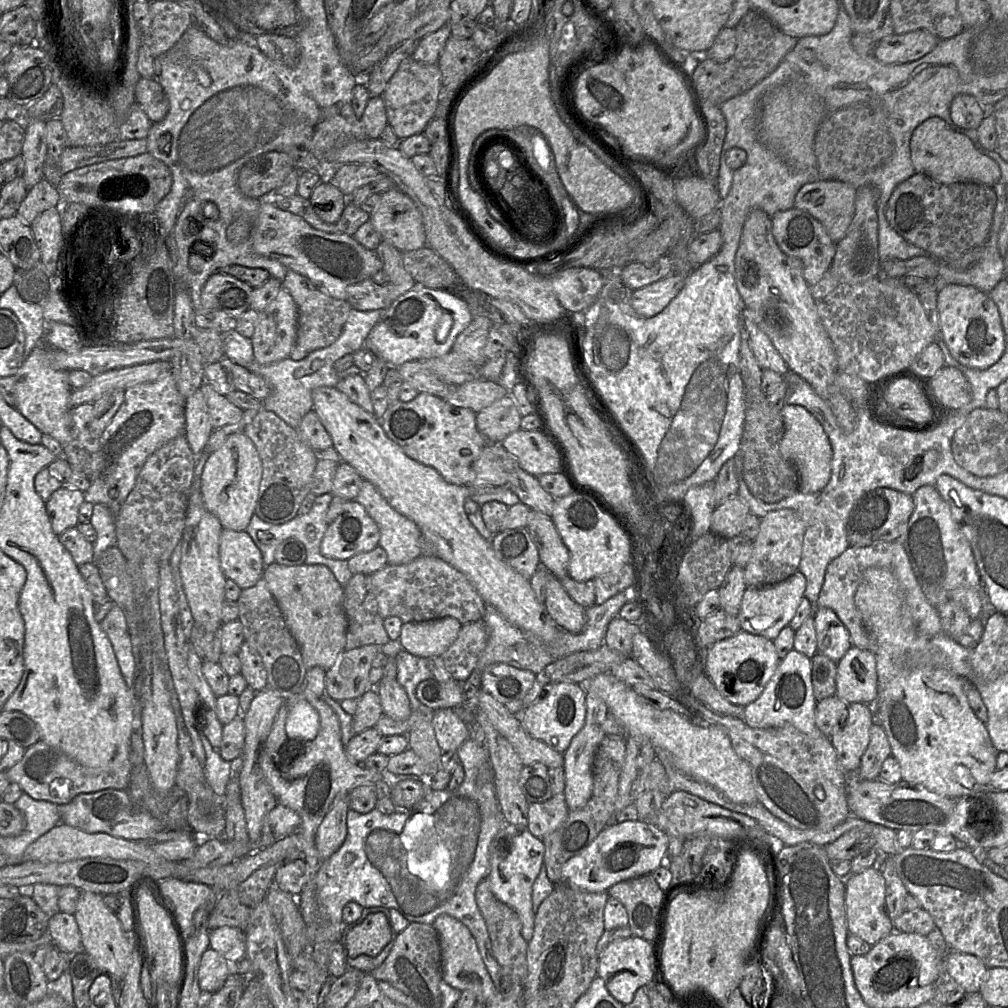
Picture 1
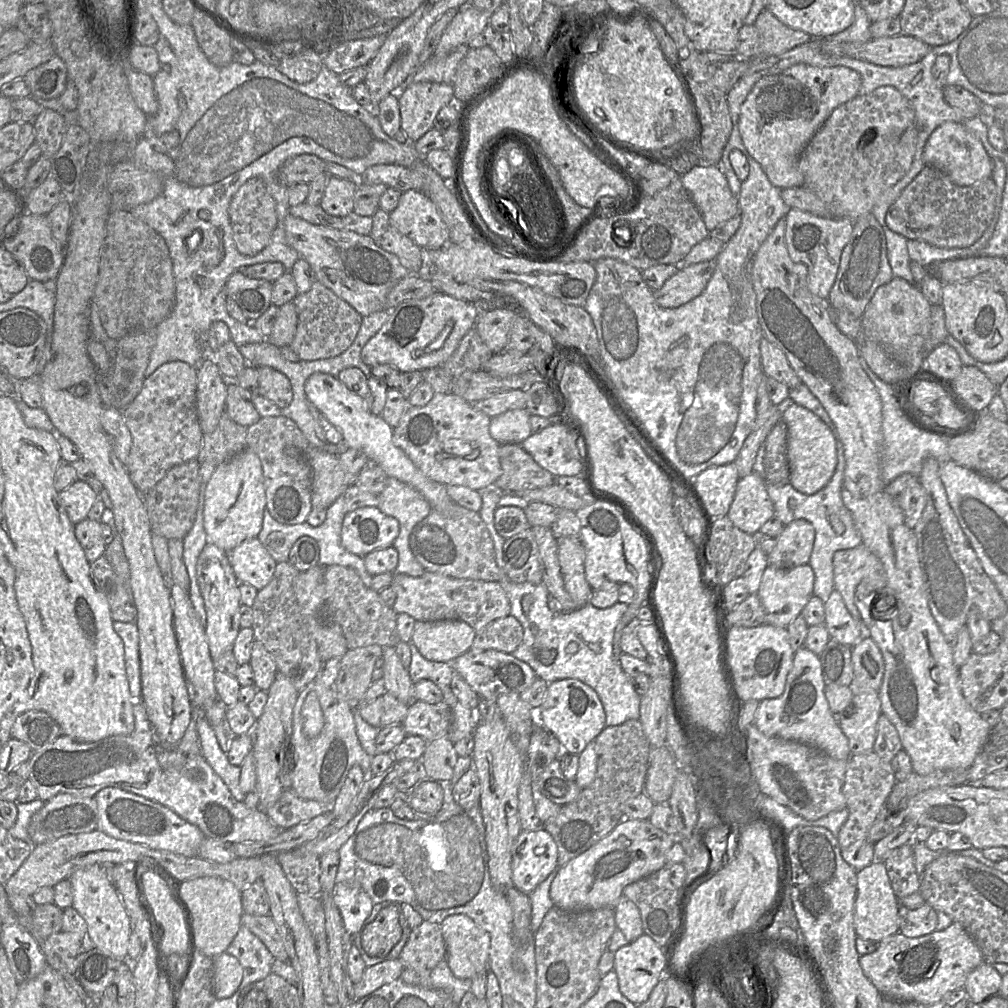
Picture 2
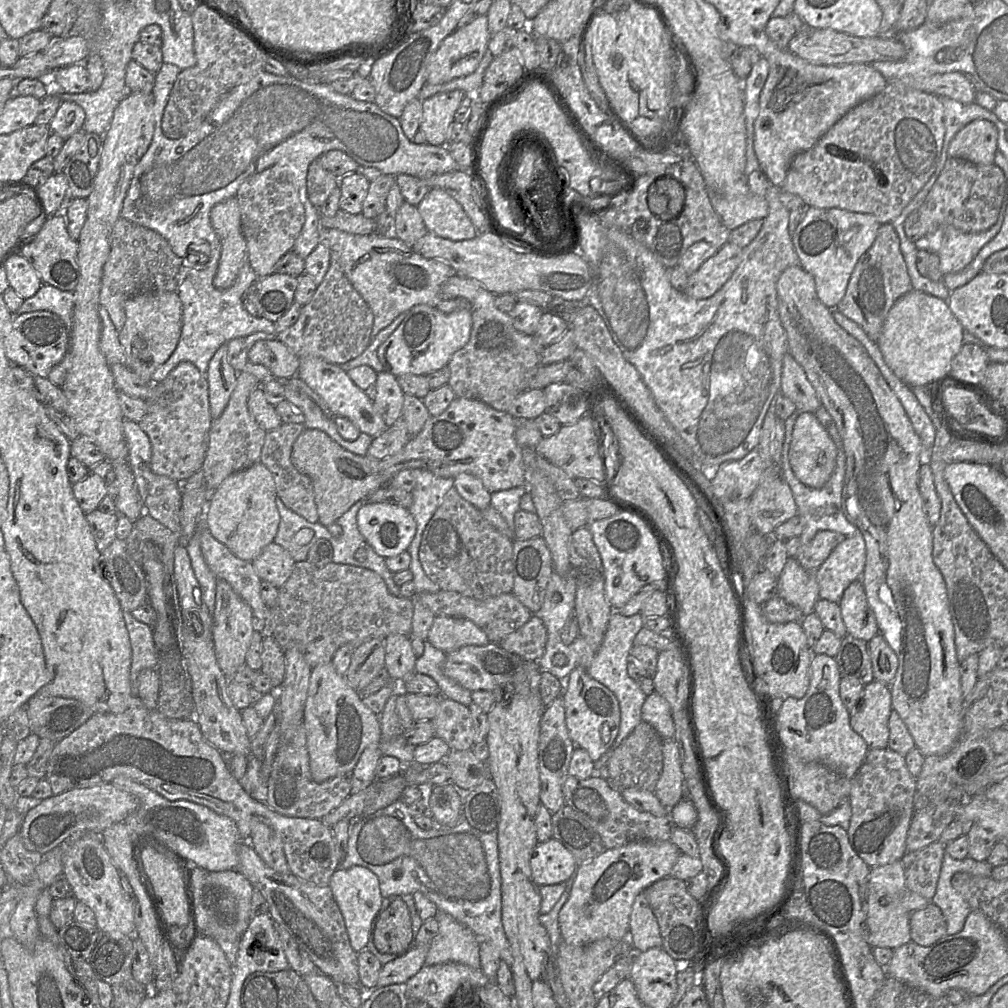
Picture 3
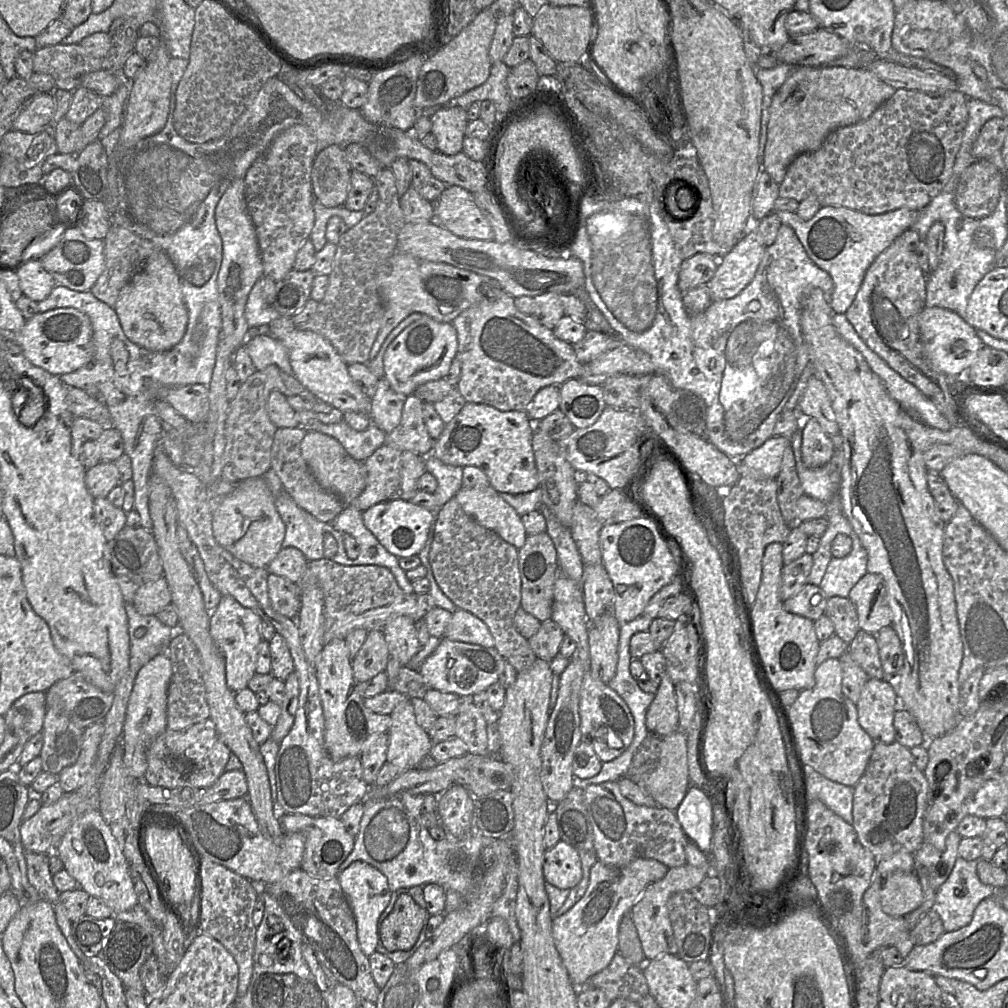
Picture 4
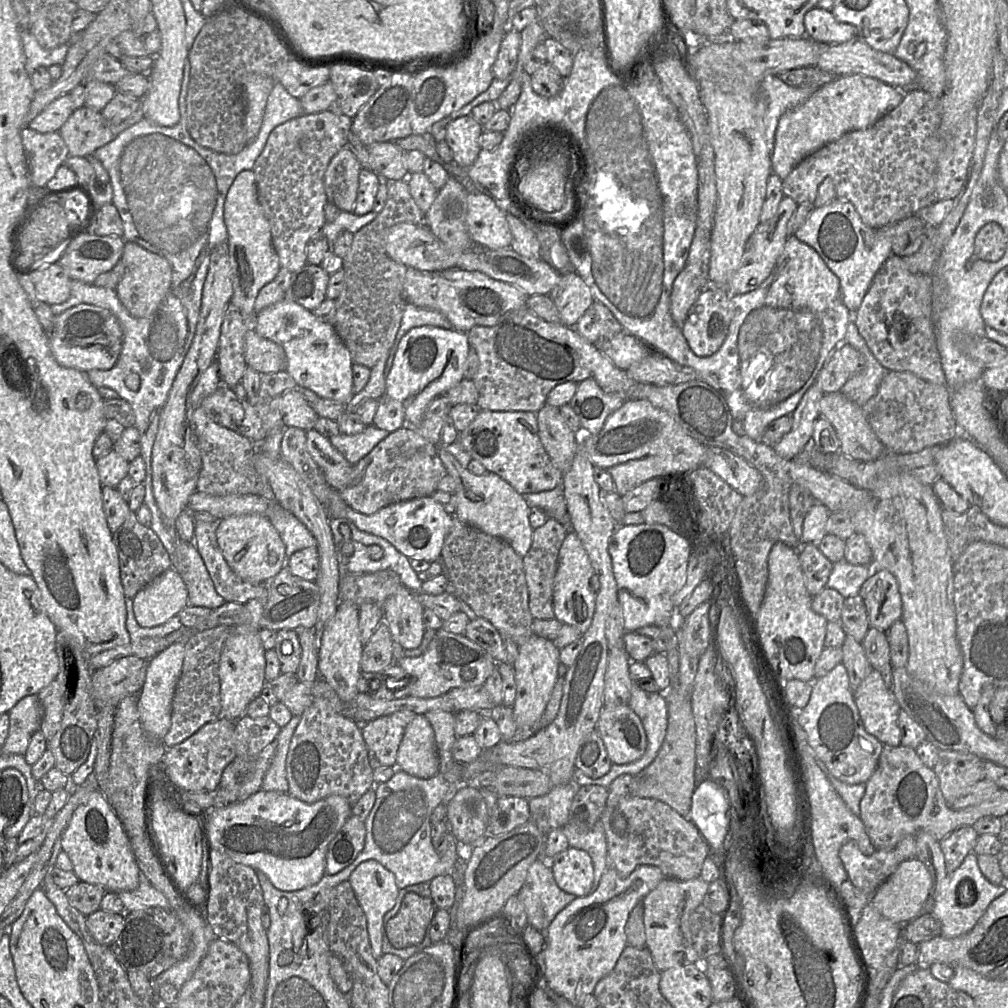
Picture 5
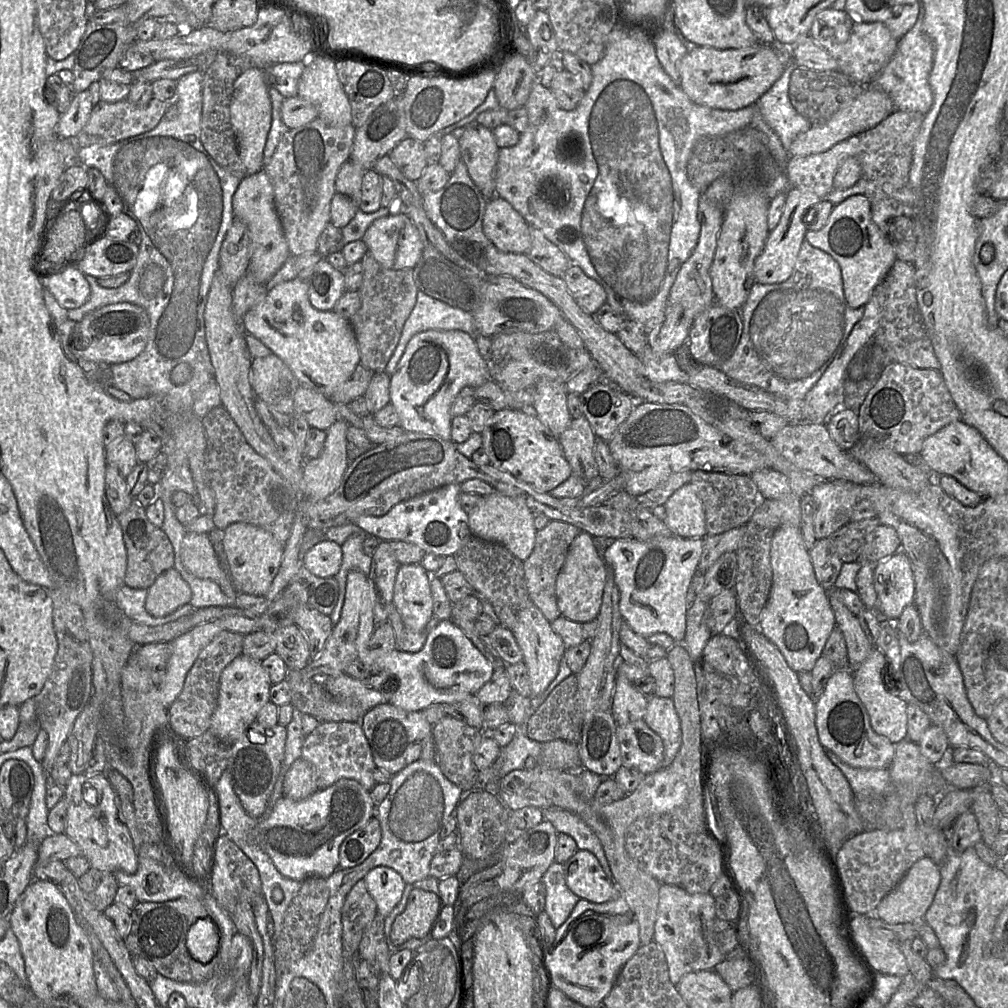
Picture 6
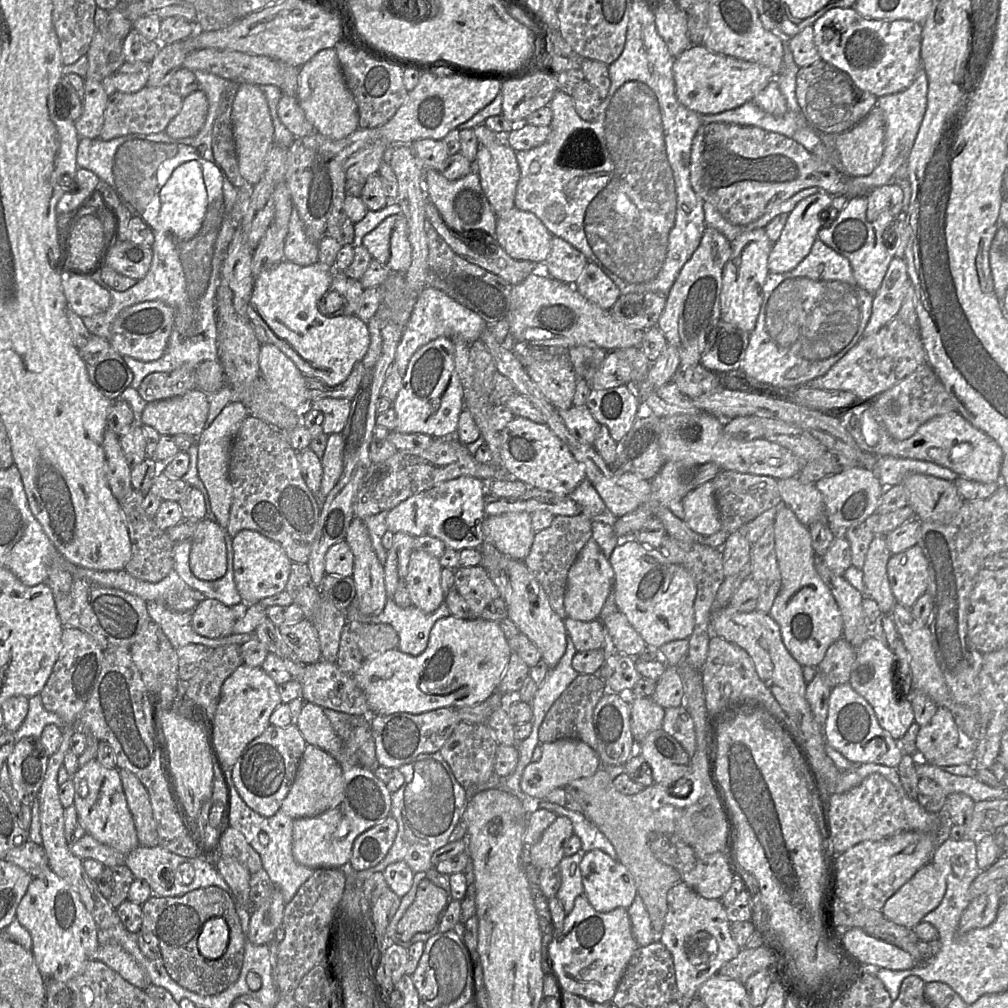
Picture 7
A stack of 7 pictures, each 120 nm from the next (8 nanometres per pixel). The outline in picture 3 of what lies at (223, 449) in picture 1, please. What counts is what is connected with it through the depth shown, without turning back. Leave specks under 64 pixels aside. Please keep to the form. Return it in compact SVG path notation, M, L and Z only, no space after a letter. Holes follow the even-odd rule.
M261 461L229 475L211 496L207 528L215 539L243 560L252 562L264 547L274 542L279 523L274 479Z

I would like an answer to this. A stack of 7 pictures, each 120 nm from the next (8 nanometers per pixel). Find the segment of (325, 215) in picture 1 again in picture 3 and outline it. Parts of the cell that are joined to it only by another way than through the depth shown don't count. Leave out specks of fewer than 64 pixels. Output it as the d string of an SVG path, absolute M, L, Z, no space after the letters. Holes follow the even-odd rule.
M359 173L347 174L339 178L340 210L349 214L361 214L370 181Z

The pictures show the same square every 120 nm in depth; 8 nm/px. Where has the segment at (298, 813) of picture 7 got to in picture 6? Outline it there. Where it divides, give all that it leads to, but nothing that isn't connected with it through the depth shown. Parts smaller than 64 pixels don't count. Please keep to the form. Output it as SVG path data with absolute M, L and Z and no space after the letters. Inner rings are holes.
M302 757L297 758L285 772L282 796L302 800L317 790L316 773L313 766Z

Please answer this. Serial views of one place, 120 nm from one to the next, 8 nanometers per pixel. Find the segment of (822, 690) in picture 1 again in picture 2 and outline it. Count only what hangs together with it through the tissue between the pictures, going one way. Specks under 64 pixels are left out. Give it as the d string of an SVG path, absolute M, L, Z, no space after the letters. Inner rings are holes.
M830 639L819 655L825 686L849 686L854 673L852 665L852 646Z

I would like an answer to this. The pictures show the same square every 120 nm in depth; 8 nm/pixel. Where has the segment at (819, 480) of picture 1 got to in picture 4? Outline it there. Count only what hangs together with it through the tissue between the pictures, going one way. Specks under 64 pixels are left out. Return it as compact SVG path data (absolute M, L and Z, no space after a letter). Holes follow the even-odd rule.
M804 417L801 422L803 464L809 468L819 468L827 464L834 452L832 439L814 417Z

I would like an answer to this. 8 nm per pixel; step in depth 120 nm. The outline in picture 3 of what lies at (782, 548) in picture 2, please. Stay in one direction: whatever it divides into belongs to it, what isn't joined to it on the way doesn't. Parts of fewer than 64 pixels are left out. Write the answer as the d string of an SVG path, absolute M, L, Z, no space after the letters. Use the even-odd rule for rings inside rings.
M818 531L810 542L801 544L795 558L804 569L817 569L843 539L838 532Z

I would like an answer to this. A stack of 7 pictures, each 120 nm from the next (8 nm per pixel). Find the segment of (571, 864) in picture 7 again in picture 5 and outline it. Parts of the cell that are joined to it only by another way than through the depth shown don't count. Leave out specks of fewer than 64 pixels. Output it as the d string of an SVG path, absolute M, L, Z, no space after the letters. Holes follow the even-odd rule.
M544 857L530 866L526 883L518 898L524 904L528 924L541 931L546 940L546 931L550 923L576 896L557 886Z

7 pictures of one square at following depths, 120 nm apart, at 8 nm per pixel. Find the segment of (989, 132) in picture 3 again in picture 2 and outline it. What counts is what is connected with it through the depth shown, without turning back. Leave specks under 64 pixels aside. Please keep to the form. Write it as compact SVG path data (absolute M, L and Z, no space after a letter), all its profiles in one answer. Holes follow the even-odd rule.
M944 122L937 127L929 136L921 158L925 166L939 170L959 186L970 186L992 177L992 158L979 138L961 123Z

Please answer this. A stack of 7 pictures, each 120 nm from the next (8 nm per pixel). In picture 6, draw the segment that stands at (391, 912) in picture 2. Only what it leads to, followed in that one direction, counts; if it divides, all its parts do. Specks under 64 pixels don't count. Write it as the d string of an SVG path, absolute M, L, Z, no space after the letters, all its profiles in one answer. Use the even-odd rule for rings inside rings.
M419 888L413 889L404 911L392 924L390 937L393 944L400 946L410 939L427 937L429 927L438 917L442 906L439 895Z

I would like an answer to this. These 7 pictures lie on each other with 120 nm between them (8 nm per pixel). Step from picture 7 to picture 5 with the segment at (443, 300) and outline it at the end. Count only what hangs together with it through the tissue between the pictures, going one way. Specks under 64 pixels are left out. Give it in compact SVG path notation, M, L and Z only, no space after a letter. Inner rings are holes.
M407 304L403 313L396 339L387 356L384 373L387 376L391 370L398 344L402 337L412 328L420 326L434 326L443 329L451 329L448 319L439 311L419 308L413 304Z

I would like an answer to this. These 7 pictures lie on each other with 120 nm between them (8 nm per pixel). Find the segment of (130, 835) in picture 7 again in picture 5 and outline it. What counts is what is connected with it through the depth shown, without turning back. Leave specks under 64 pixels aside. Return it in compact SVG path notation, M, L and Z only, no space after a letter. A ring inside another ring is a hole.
M96 789L74 811L63 835L62 850L67 853L73 872L80 881L104 887L107 891L132 891L139 886L140 869L132 851L128 835L108 801Z

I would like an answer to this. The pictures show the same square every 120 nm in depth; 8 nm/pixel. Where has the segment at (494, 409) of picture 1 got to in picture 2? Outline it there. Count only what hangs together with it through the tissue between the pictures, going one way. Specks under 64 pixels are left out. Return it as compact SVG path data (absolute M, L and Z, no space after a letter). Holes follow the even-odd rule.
M526 409L509 410L492 417L490 435L500 445L521 444L533 434L529 418L530 415Z

